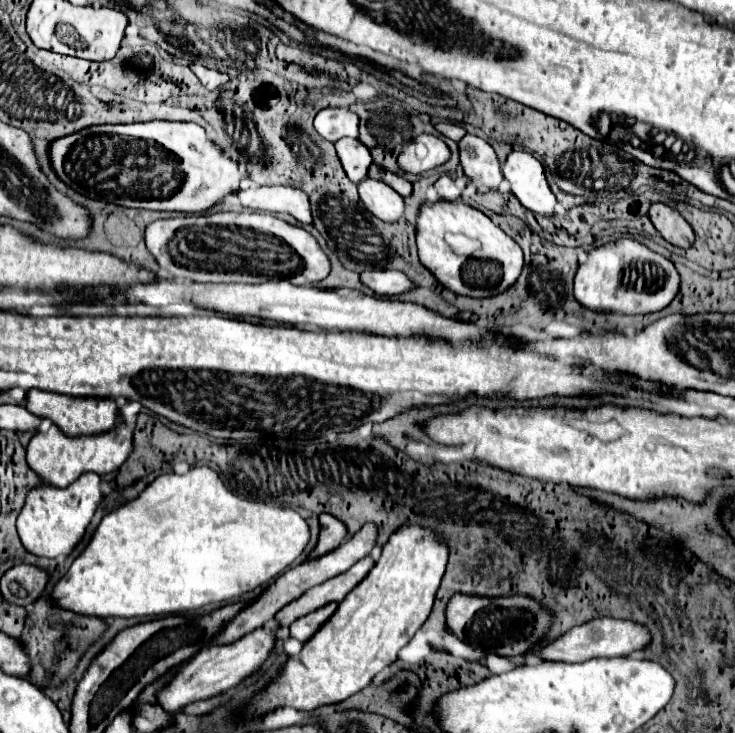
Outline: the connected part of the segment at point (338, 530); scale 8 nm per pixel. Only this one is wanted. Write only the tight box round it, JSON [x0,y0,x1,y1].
[310,512,348,558]

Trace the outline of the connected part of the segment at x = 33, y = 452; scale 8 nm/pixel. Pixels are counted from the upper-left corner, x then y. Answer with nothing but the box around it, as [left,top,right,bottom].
[26,420,134,488]

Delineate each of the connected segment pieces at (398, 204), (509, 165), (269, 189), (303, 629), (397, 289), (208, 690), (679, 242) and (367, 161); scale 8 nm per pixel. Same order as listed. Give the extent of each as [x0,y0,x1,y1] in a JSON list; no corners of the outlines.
[[358,178,404,222],[504,150,558,216],[234,186,310,224],[290,602,338,642],[360,270,414,296],[158,618,282,714],[650,202,694,248],[336,138,372,184]]

